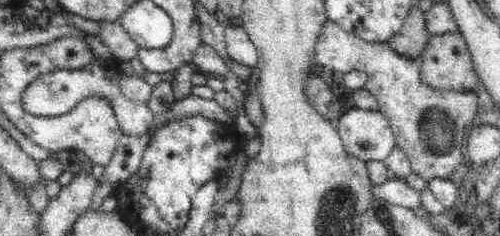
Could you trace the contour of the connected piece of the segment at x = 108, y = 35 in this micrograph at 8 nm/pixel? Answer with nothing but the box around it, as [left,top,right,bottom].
[97,21,141,61]

